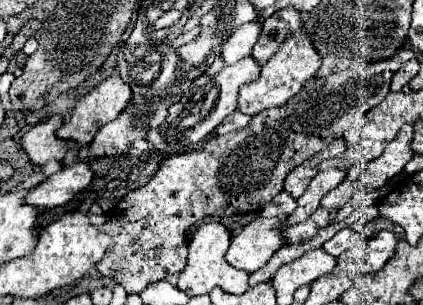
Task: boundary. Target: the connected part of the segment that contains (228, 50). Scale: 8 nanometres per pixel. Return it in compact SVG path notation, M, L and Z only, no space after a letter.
M257 21L237 27L231 33L229 41L223 45L223 53L221 53L223 63L225 65L233 65L235 61L241 61L243 57L249 57L253 45L257 43L259 33L261 33L261 25Z

